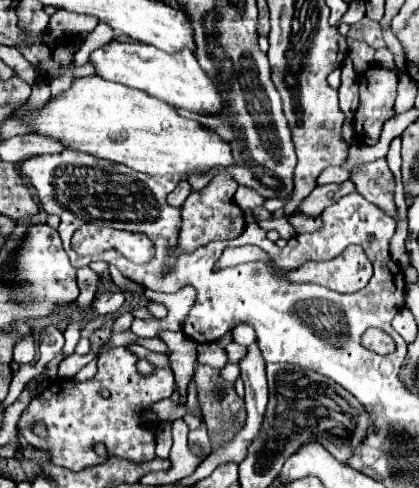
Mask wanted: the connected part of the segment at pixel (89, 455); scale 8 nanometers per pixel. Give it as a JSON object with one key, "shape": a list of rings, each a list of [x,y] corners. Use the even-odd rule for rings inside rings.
{"shape":[[[111,347],[111,351],[101,351],[97,357],[97,373],[93,379],[83,381],[83,383],[75,383],[73,379],[55,379],[49,383],[49,387],[43,391],[43,395],[39,395],[37,399],[33,399],[27,409],[21,413],[19,419],[19,431],[25,437],[27,443],[31,443],[37,449],[47,449],[51,451],[51,461],[59,467],[67,467],[73,471],[81,471],[83,467],[91,467],[95,463],[101,463],[103,459],[93,451],[93,447],[97,443],[103,443],[109,451],[109,455],[117,455],[117,457],[127,457],[135,463],[139,461],[151,461],[155,457],[155,433],[153,429],[145,429],[141,427],[140,414],[143,411],[150,410],[155,401],[171,397],[173,389],[175,389],[175,377],[169,371],[155,371],[155,375],[141,379],[141,375],[135,369],[135,361],[137,357],[127,351],[125,347]],[[101,389],[111,391],[111,397],[101,397]],[[37,423],[43,423],[47,429],[47,435],[41,437],[33,431],[33,427]]]}

